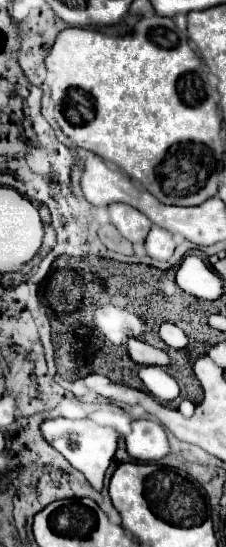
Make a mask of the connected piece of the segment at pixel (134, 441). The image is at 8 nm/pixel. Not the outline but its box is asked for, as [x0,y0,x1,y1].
[124,420,170,462]

